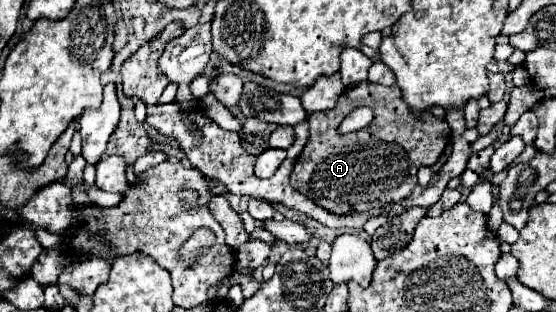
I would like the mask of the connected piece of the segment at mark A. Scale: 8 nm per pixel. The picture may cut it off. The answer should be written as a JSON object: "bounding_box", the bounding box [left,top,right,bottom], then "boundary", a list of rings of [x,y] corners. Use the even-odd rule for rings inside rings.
{"bounding_box":[290,82,450,216],"boundary":[[[360,82],[348,88],[340,96],[336,108],[310,114],[308,124],[310,138],[296,158],[290,182],[300,194],[338,216],[370,212],[408,198],[416,186],[418,168],[434,166],[450,140],[450,126],[446,120],[432,116],[432,112],[412,118],[408,106],[404,106],[400,98],[398,86],[388,88],[372,82]],[[358,106],[370,106],[374,110],[370,126],[358,132],[338,134],[344,116]]]}

